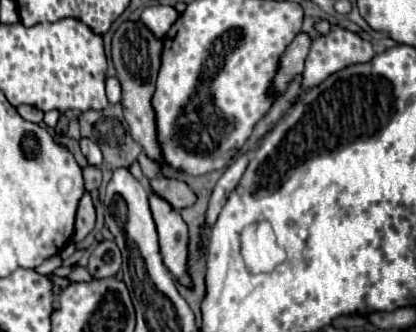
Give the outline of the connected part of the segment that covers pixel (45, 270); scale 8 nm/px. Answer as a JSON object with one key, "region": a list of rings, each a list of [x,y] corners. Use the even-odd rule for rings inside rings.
{"region":[[[59,254],[45,260],[40,266],[35,268],[35,271],[42,275],[49,275],[52,274],[53,271],[62,266],[63,261]]]}

